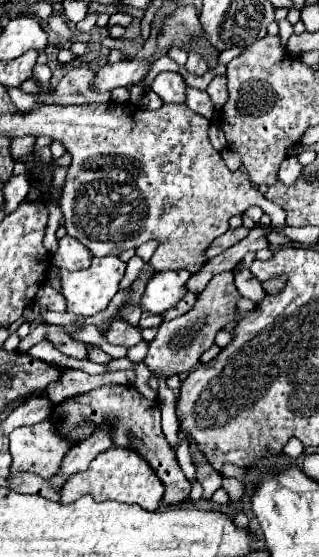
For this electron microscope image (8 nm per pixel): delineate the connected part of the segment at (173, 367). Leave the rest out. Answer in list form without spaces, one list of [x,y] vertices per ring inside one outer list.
[[[220,273],[214,275],[208,283],[208,287],[198,293],[194,307],[172,319],[172,321],[164,321],[158,327],[158,333],[154,337],[154,341],[148,343],[148,355],[144,357],[144,365],[152,371],[152,375],[156,377],[172,377],[172,375],[184,375],[190,373],[192,369],[198,367],[200,363],[200,355],[204,351],[208,351],[214,345],[214,337],[220,329],[228,327],[228,323],[236,323],[238,321],[238,309],[236,309],[236,301],[240,299],[240,293],[234,285],[234,277],[232,273]]]

